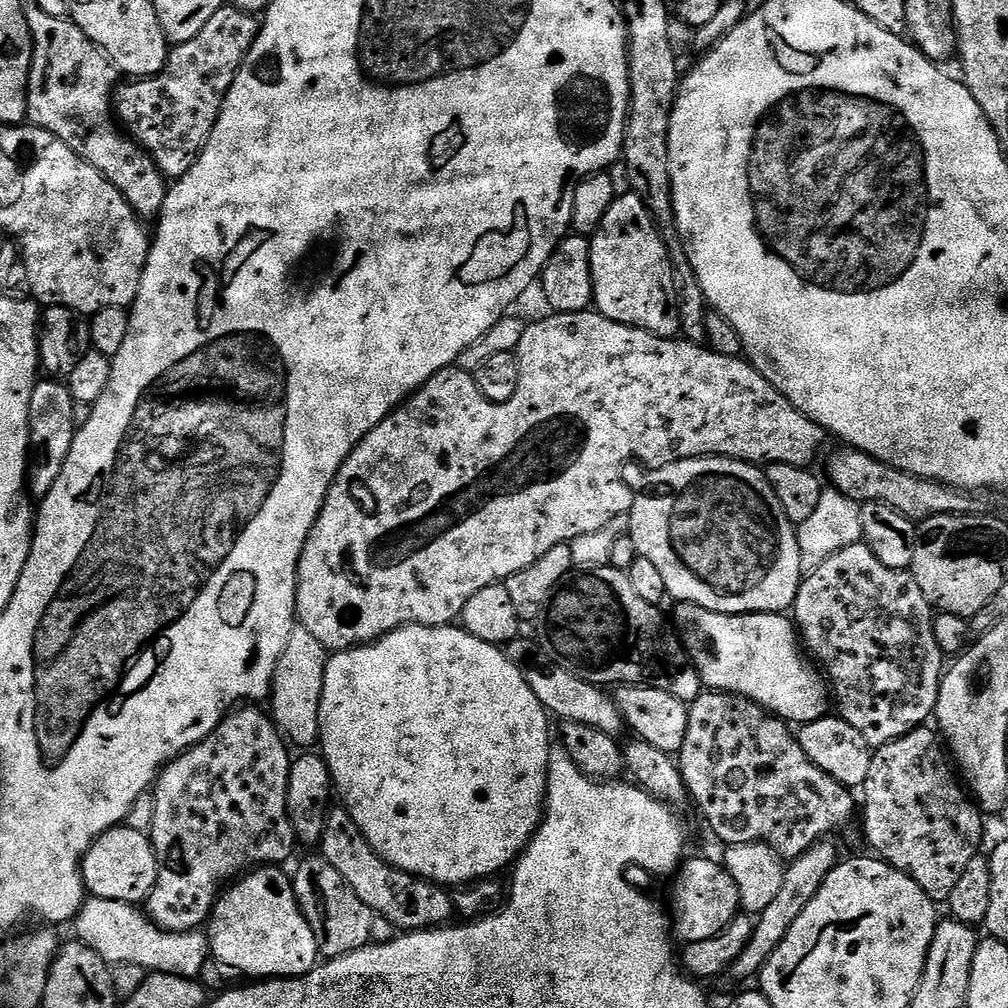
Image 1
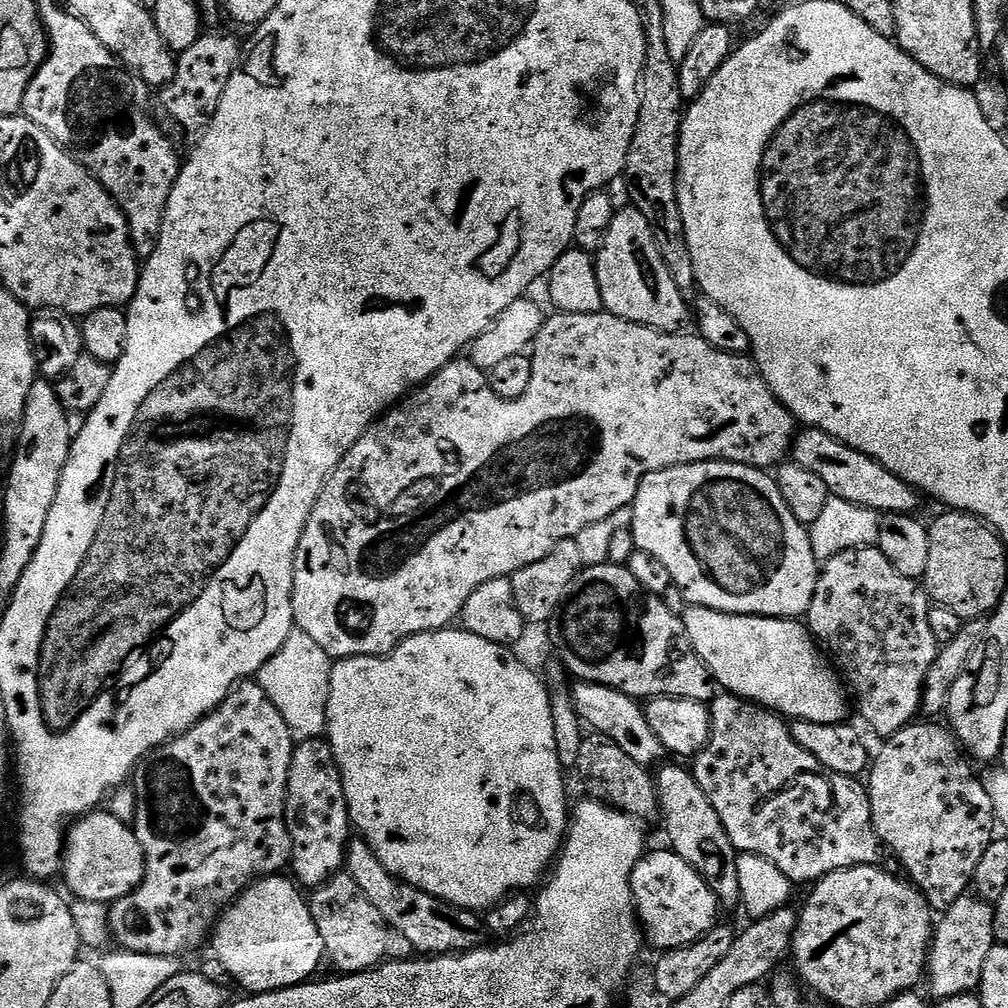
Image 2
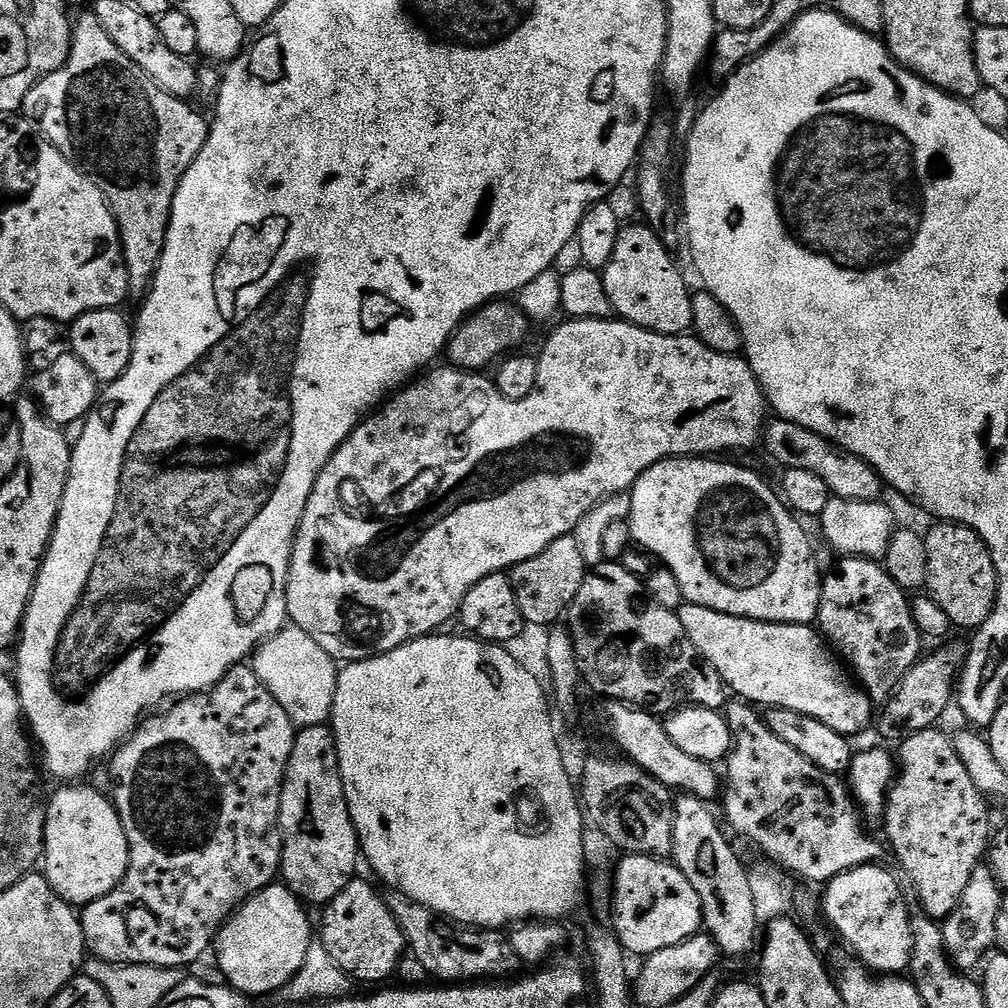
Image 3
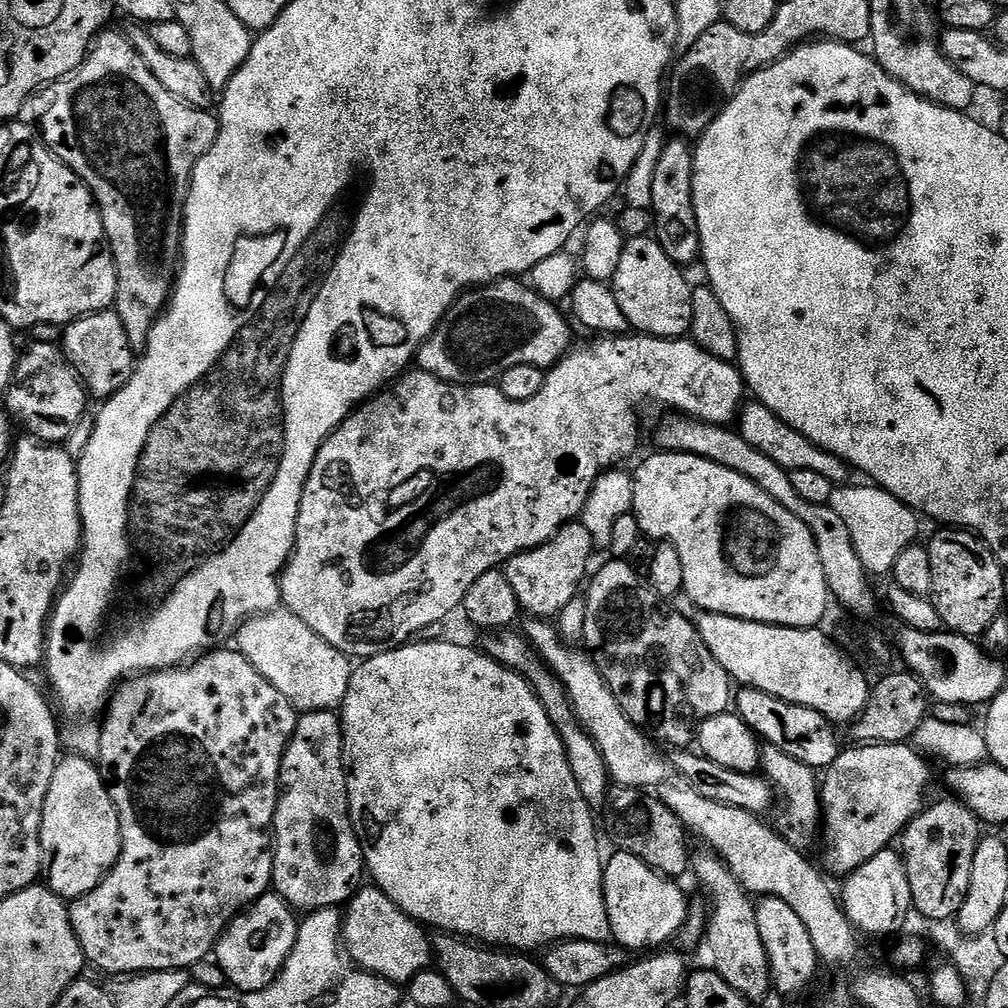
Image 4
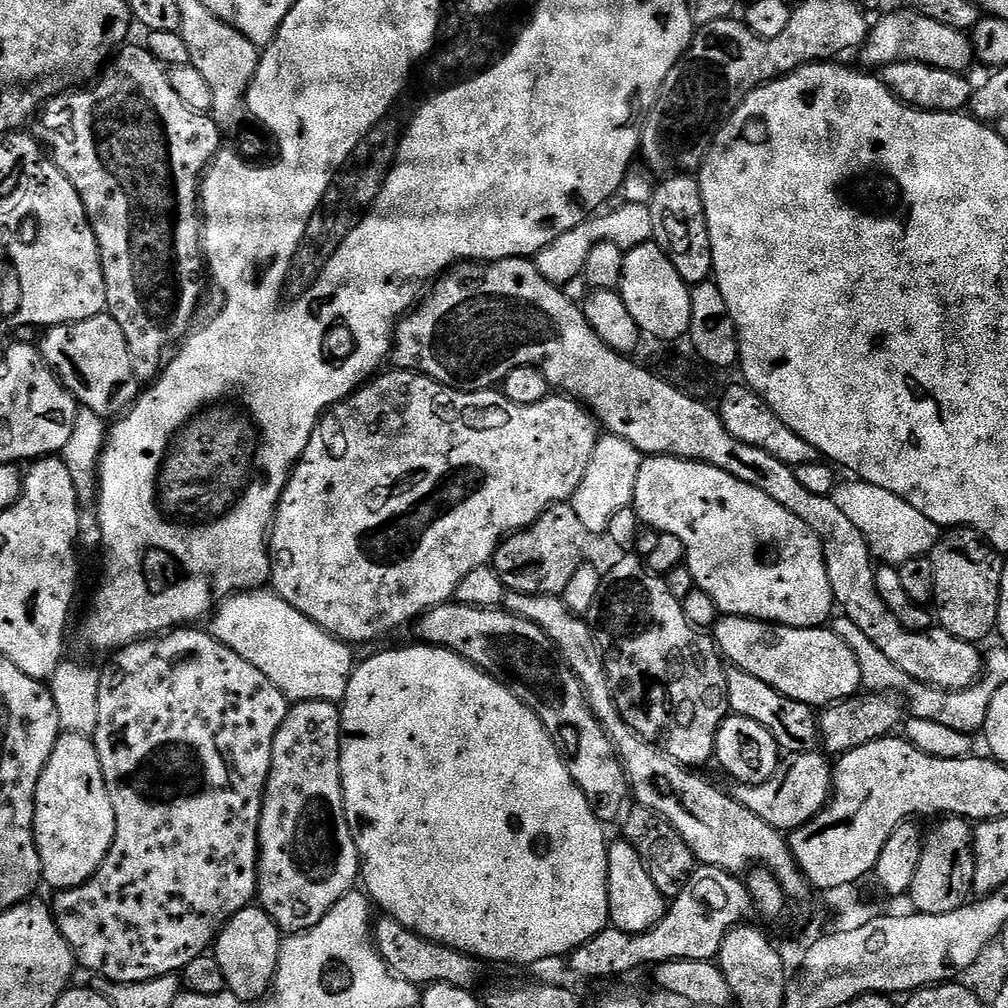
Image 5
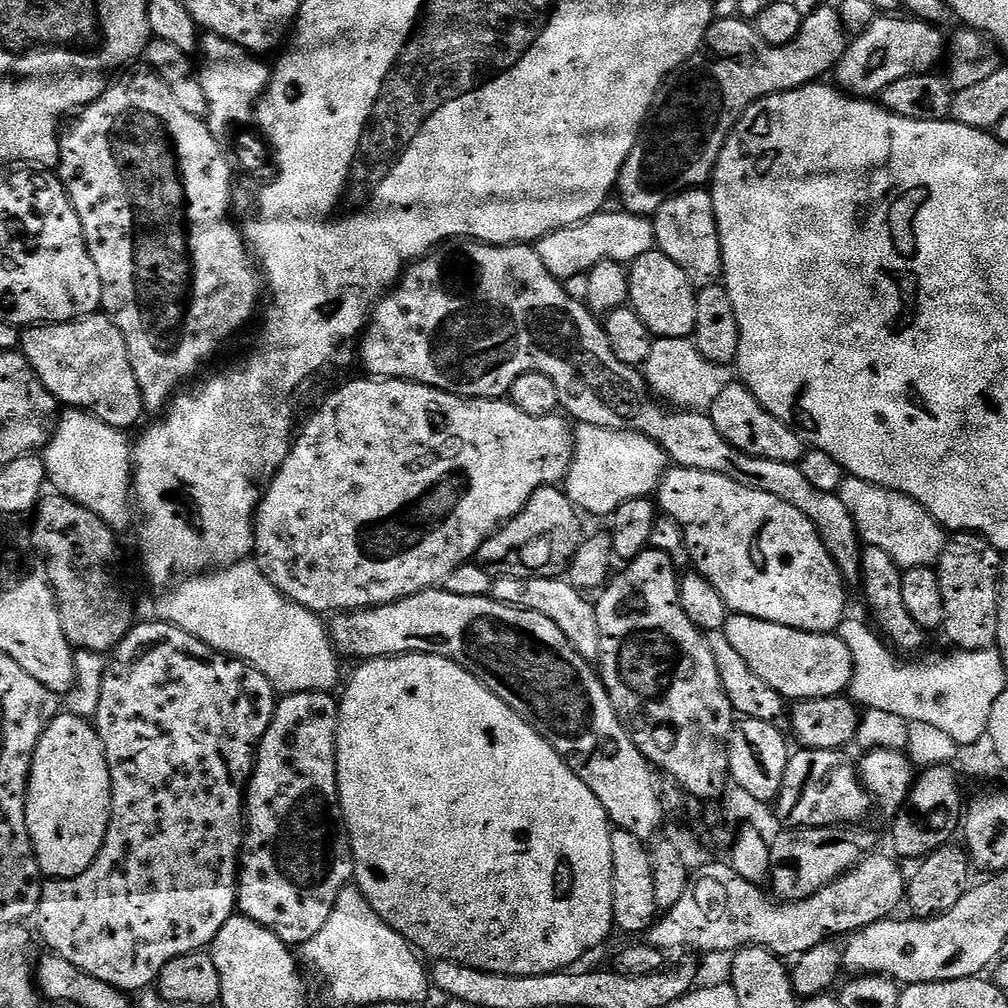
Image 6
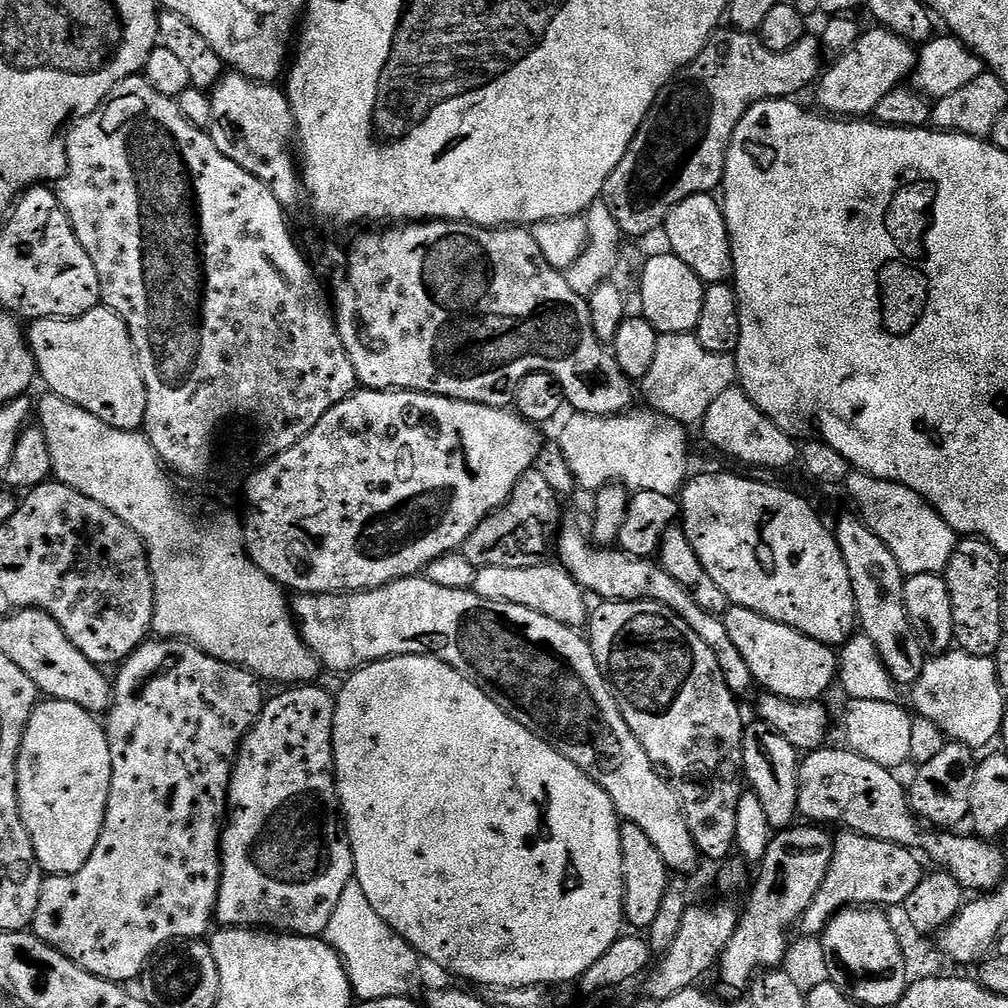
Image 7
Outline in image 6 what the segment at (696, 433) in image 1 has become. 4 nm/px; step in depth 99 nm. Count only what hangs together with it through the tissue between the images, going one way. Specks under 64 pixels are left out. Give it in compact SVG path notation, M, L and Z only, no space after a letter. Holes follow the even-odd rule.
M363 379L352 380L325 398L324 405L309 418L304 433L295 437L286 462L282 462L276 477L265 488L260 497L260 507L256 509L256 567L282 595L317 614L339 614L358 612L362 608L377 608L443 585L450 570L458 570L458 566L469 563L488 536L522 511L526 502L530 502L534 490L559 485L567 477L568 467L572 464L574 428L563 415L522 414L522 410L518 410L518 406L514 406L507 398L477 400L455 396L452 392L415 384L412 380Z

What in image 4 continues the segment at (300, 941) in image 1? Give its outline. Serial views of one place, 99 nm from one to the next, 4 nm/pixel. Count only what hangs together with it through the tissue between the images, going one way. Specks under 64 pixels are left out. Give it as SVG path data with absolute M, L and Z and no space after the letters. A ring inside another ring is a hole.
M275 894L259 896L228 924L214 949L214 959L222 966L228 984L242 992L257 992L284 969L286 958L294 950L298 916L287 902Z

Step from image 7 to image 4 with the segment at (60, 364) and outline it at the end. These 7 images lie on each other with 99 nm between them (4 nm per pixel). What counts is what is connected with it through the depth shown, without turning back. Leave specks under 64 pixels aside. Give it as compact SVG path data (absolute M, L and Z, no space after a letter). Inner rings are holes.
M115 310L84 316L67 325L63 332L64 359L72 365L72 371L79 376L80 383L93 397L107 398L128 384L134 367L134 349L126 338L126 330Z

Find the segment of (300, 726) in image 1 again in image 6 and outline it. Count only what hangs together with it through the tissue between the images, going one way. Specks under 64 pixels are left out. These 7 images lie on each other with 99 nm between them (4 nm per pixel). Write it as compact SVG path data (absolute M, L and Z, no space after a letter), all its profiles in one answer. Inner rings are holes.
M241 562L230 568L193 574L165 592L168 593L156 604L161 621L194 634L194 638L225 656L246 661L266 674L277 693L331 693L332 687L341 683L342 660L332 646L325 621L323 624L317 613L282 595L255 563Z

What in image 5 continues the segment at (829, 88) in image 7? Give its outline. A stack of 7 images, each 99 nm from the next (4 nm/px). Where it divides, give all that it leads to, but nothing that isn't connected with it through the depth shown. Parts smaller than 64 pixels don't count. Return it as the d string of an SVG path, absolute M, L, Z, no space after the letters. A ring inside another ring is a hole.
M903 11L892 12L871 25L868 41L858 52L865 69L882 70L888 64L897 64L899 60L914 60L918 64L944 68L947 72L967 73L967 68L974 64L974 45L969 33L942 26L942 22L934 22L934 18L926 18L919 12Z

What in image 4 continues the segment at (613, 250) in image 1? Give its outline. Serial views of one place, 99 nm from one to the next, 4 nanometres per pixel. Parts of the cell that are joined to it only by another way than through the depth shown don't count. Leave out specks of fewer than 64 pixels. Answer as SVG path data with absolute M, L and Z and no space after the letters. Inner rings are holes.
M644 235L629 239L618 262L618 274L611 280L612 293L626 314L629 329L667 340L684 338L692 327L693 285L683 276L681 265L667 256L656 238Z

